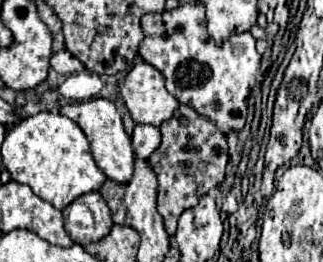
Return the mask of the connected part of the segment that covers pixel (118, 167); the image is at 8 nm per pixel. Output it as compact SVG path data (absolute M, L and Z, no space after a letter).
M91 98L87 102L75 102L75 104L69 104L69 106L63 106L61 108L61 114L75 120L81 130L85 132L89 144L91 144L91 154L97 162L97 168L105 174L107 180L111 182L117 182L117 184L123 184L123 182L129 182L131 176L133 176L133 162L135 162L135 154L133 154L133 148L131 148L131 138L125 132L123 128L123 122L121 122L121 116L115 108L115 104L107 98Z

